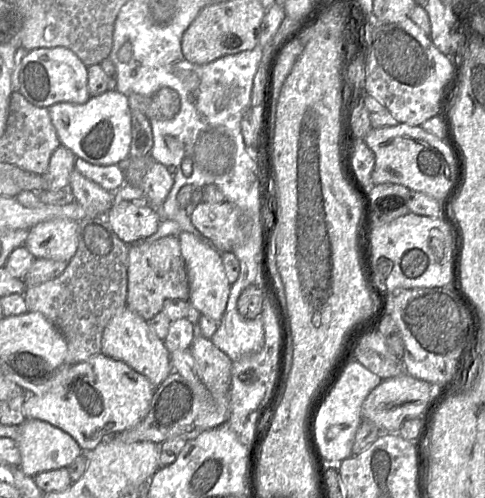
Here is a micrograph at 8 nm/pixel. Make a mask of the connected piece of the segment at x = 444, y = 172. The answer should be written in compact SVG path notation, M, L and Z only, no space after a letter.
M399 123L393 127L372 128L364 138L373 152L375 165L372 172L373 186L399 184L411 191L425 193L443 204L455 179L455 162L449 147L437 136L421 126Z

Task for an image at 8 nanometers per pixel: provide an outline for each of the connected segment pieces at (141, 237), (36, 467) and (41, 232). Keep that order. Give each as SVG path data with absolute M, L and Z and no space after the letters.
M128 201L116 202L106 215L115 235L127 245L142 242L155 234L160 216L146 204Z
M26 419L15 441L21 455L19 468L29 477L69 467L83 452L69 434L37 419Z
M53 219L29 230L25 248L35 259L69 262L78 247L78 223L69 219Z

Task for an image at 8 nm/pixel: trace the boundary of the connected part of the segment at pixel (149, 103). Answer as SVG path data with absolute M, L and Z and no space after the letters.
M161 88L151 97L133 93L128 100L131 110L139 110L148 119L170 120L180 108L178 94L169 88Z

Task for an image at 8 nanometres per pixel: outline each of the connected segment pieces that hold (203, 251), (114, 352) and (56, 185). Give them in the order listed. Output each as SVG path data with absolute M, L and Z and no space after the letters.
M181 232L177 237L188 275L188 302L201 315L220 322L226 309L231 285L225 273L222 254L204 237L196 237L190 232Z
M128 307L117 313L105 327L101 340L101 353L126 363L147 377L155 388L174 371L170 352L166 349L163 340L156 336L147 321Z
M60 145L52 154L47 172L42 176L45 180L45 190L57 192L69 189L70 176L75 169L76 156L74 153Z

